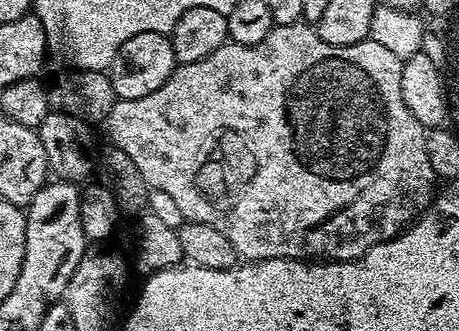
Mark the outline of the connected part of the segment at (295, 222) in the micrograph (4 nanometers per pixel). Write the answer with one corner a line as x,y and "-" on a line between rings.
301,21
291,27
276,27
256,45
240,45
226,42
216,53
208,53
200,61
178,63
174,72
160,85
148,93
148,97
135,99
117,98
112,111
105,119
104,127
110,130
110,143
124,149
132,157
136,169
144,173
147,188
168,193
180,208
180,213
191,223
212,225
228,237
234,252
243,260
301,259
303,261
337,261
348,263
358,259
368,249
386,243
402,234
436,198
434,183
436,176
432,161
428,161
427,129
422,127
404,103
401,92
401,71
403,60
384,49
375,39
368,38
356,45
337,47
328,45
311,24

